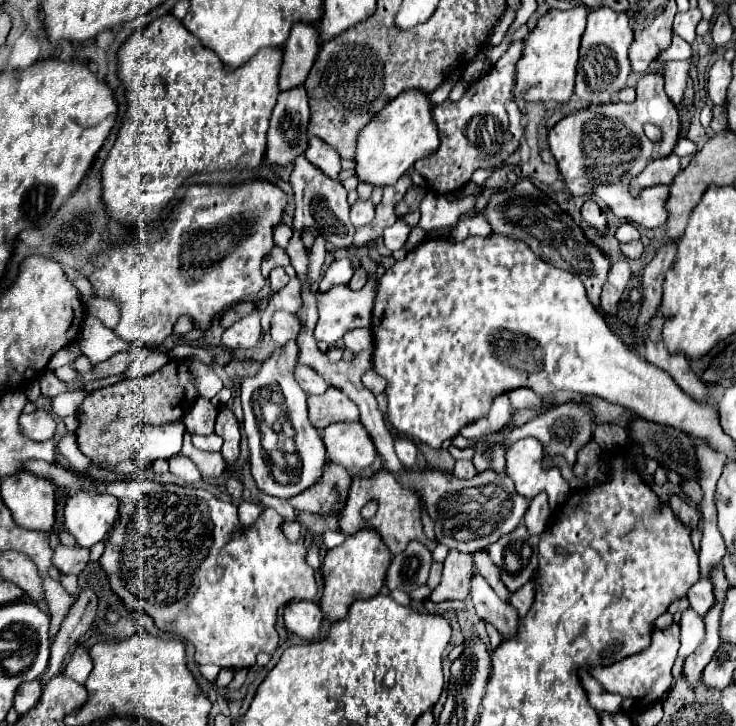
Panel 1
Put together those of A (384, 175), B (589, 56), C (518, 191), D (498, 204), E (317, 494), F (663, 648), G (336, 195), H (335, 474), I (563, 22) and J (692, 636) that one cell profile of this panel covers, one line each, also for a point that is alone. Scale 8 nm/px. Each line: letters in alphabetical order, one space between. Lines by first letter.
A
B
C D
E H
F
G
I
J

